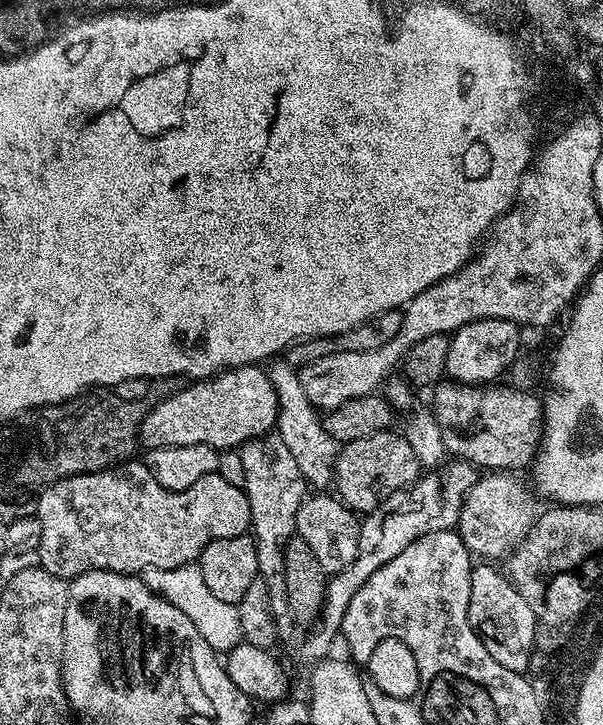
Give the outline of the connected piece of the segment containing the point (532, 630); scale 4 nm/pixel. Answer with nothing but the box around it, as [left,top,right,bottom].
[468,562,538,674]

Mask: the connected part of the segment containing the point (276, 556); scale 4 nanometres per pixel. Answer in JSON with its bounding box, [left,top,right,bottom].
[238,434,306,637]

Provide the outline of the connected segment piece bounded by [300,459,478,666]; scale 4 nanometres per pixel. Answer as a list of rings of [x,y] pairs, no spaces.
[[[453,459],[439,470],[425,471],[407,488],[387,496],[377,511],[360,520],[358,554],[354,554],[354,562],[350,566],[346,566],[329,579],[320,616],[316,623],[307,629],[308,637],[300,648],[300,656],[308,666],[323,660],[333,651],[332,643],[341,635],[350,598],[358,594],[358,590],[364,585],[366,578],[374,574],[374,570],[386,566],[390,558],[398,558],[398,554],[402,554],[402,550],[406,550],[410,542],[426,538],[426,534],[451,532],[457,527],[463,500],[477,479],[478,472],[473,465],[464,460]]]

